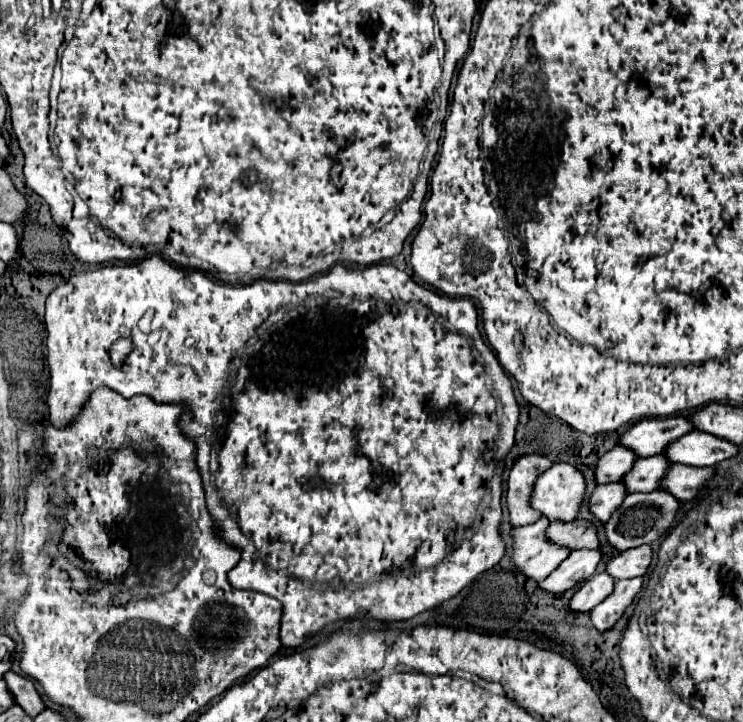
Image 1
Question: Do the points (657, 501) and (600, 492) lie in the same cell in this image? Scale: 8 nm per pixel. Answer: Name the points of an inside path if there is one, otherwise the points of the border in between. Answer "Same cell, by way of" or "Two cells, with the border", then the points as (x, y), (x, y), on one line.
Two cells, with the border (605, 523), (609, 521), (609, 518), (613, 515), (613, 512), (619, 509), (619, 506), (621, 506), (622, 501), (628, 496), (628, 493)

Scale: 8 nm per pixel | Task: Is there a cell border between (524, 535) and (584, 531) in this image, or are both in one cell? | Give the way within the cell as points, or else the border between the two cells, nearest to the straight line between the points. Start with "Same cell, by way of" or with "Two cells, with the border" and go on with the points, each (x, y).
Two cells, with the border (551, 522), (549, 524), (549, 529), (546, 533), (546, 539), (549, 539), (552, 543), (555, 543), (557, 546), (567, 547), (568, 549), (573, 550)

